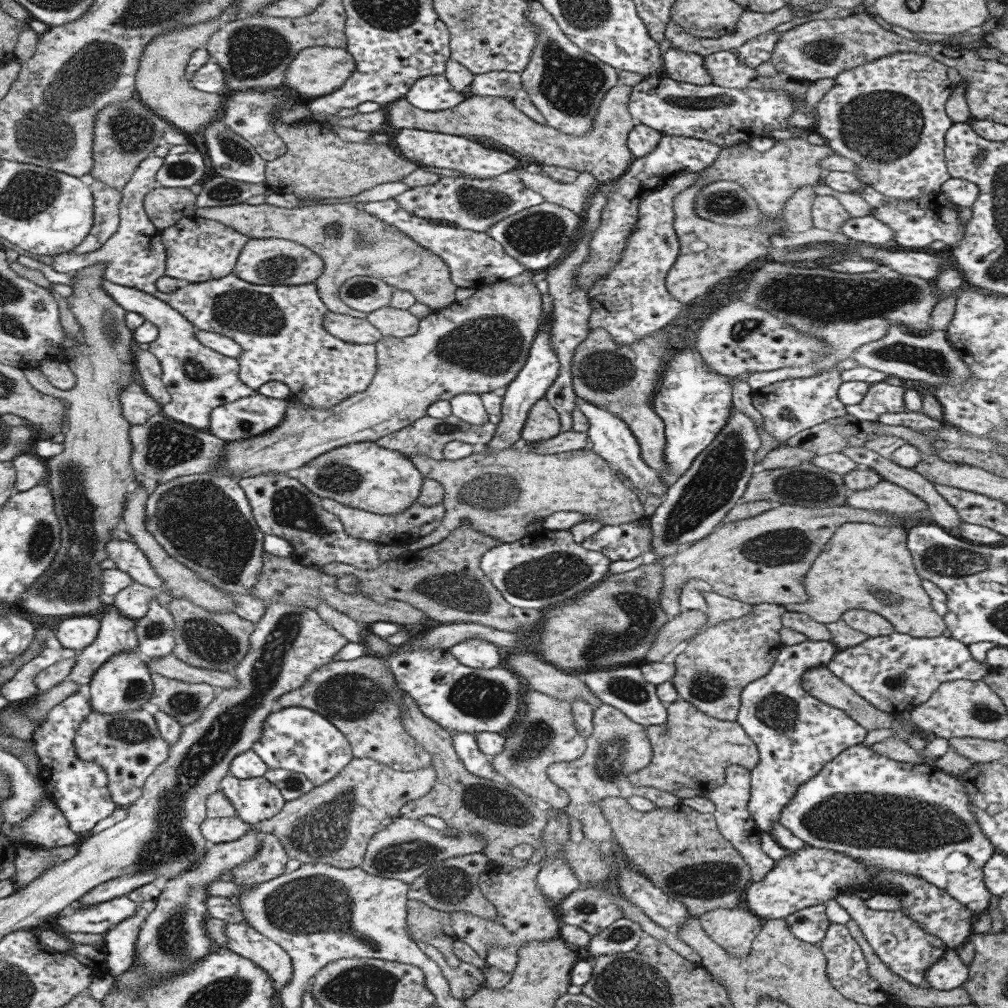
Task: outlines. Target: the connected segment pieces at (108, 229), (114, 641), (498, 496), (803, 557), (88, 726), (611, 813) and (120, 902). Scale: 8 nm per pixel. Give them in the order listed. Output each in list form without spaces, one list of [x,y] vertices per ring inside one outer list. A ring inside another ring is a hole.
[[[87,179],[93,194],[93,225],[90,234],[71,252],[86,254],[98,250],[118,230],[122,190],[105,186],[99,180]]]
[[[110,597],[106,599],[106,604],[106,610],[99,616],[100,628],[97,637],[90,646],[83,648],[79,652],[74,668],[70,671],[67,679],[84,687],[92,680],[96,669],[111,656],[124,651],[137,652],[138,639],[135,631],[135,621],[120,614],[120,612],[114,608],[113,600],[110,599]]]
[[[484,445],[461,460],[434,460],[425,454],[415,454],[410,460],[423,478],[437,481],[445,490],[442,522],[430,534],[407,544],[410,551],[442,542],[465,522],[478,532],[510,543],[527,524],[543,522],[555,512],[581,512],[612,526],[645,519],[639,496],[591,448],[534,454],[517,451],[513,446],[493,452]]]
[[[776,505],[773,509],[757,514],[756,516],[723,523],[706,538],[700,538],[698,542],[690,544],[686,549],[679,549],[672,557],[669,565],[663,569],[663,587],[661,588],[661,603],[664,614],[669,620],[680,614],[679,596],[684,584],[690,579],[705,580],[716,594],[734,599],[749,605],[770,603],[777,605],[796,604],[808,598],[803,578],[819,555],[824,545],[831,539],[834,531],[848,521],[864,521],[868,524],[904,527],[908,529],[910,524],[930,522],[929,509],[921,510],[918,514],[898,514],[878,509],[860,509],[848,506],[825,506],[816,508],[810,506],[804,508],[796,505]]]
[[[142,708],[116,714],[104,714],[91,710],[76,729],[73,743],[78,758],[88,762],[97,762],[106,771],[111,799],[124,808],[138,800],[145,780],[168,758],[170,748],[169,742],[160,736],[153,715]]]
[[[620,797],[601,800],[602,813],[629,862],[670,898],[681,902],[694,916],[715,908],[742,905],[745,891],[752,884],[751,869],[731,843],[718,831],[713,813],[700,813],[680,804],[638,812]]]
[[[126,895],[92,906],[76,902],[71,908],[60,912],[56,924],[67,932],[90,932],[104,935],[120,921],[130,918],[138,911],[139,904]],[[78,904],[78,905],[76,905]]]

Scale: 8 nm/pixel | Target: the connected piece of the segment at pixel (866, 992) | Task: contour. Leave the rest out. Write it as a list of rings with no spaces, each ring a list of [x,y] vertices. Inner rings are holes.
[[[832,924],[828,927],[824,940],[819,946],[827,960],[825,973],[831,985],[848,1000],[862,1005],[878,1006],[887,1002],[890,997],[881,990],[880,984],[876,982],[867,971],[866,957],[861,947],[856,943],[855,938],[850,934],[845,924]]]

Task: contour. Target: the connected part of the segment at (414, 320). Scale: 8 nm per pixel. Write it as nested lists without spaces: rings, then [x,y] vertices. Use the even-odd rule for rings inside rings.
[[[386,306],[367,313],[365,319],[375,325],[375,328],[378,328],[383,336],[405,338],[413,336],[419,328],[419,319],[408,309],[400,310]]]

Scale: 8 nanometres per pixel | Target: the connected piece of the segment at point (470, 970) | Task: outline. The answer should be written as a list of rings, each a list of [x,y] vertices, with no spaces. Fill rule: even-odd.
[[[424,942],[417,943],[417,946],[440,967],[447,978],[450,996],[467,1001],[485,986],[485,972],[481,963],[461,961],[458,968],[452,968],[434,946]]]

